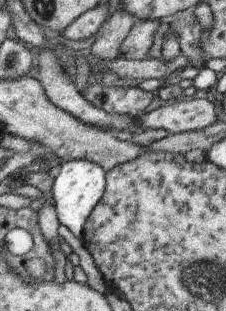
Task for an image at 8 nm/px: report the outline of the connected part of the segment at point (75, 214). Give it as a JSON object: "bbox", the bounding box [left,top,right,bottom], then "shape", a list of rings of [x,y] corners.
{"bbox":[53,159,106,240],"shape":[[[87,159],[65,162],[55,174],[53,181],[53,199],[55,199],[55,211],[58,223],[64,225],[80,240],[83,240],[83,227],[87,217],[103,197],[106,189],[106,170],[101,165]]]}

